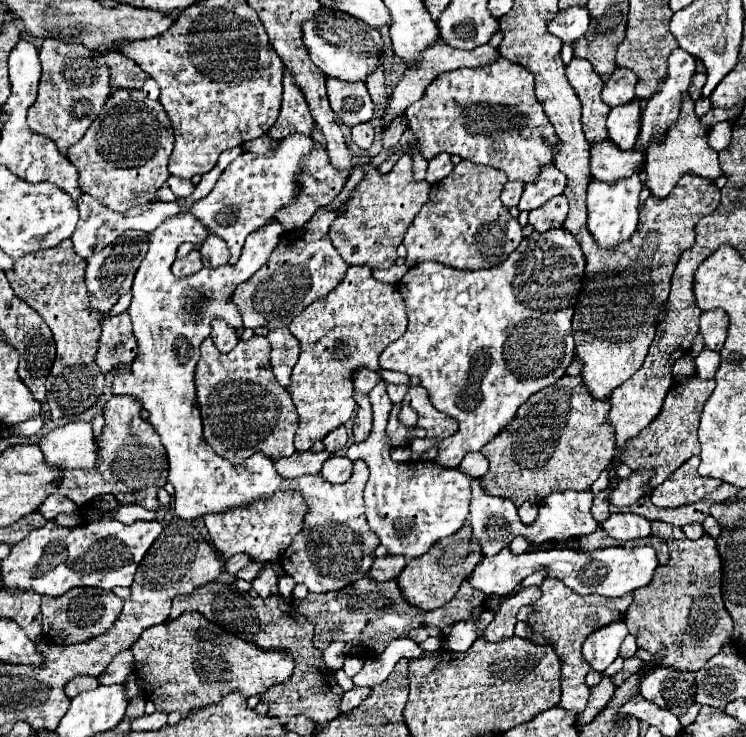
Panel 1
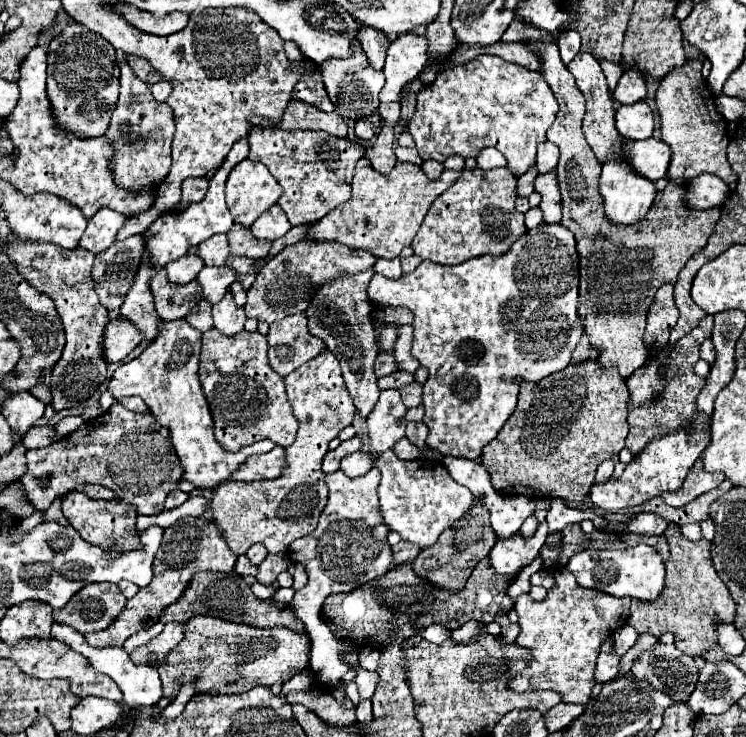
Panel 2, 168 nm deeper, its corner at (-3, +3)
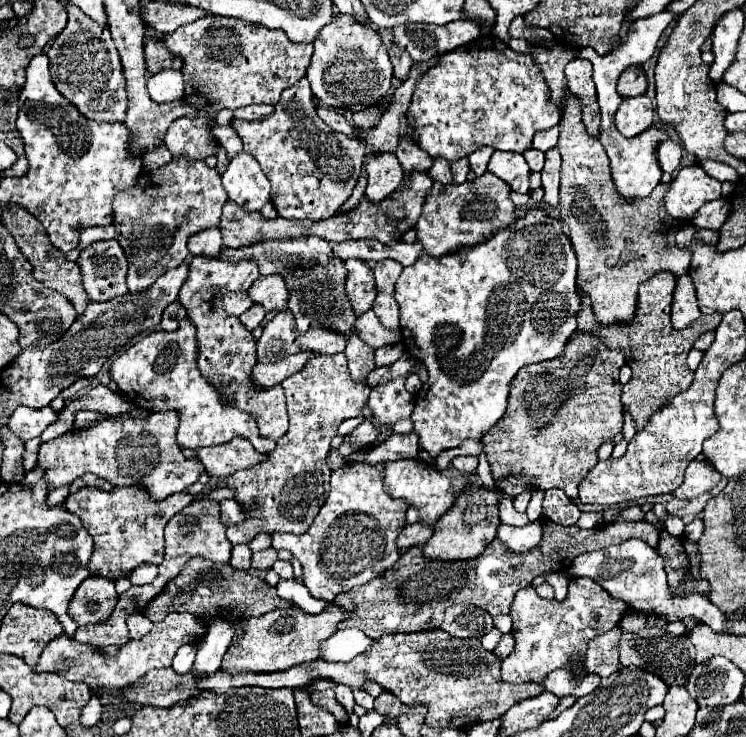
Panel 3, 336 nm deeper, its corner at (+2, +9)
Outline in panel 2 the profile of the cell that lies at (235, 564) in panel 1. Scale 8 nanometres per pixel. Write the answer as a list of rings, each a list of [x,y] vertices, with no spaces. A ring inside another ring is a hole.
[[[253,545],[251,549],[247,549],[247,559],[253,563],[253,565],[259,565],[265,557],[267,557],[267,549],[263,545]]]

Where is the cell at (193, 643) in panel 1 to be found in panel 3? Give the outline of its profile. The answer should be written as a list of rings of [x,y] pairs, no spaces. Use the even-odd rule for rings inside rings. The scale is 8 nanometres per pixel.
[[[328,603],[324,611],[318,615],[310,615],[300,607],[290,607],[290,609],[274,609],[272,613],[260,617],[250,617],[244,621],[246,633],[240,639],[240,643],[228,647],[226,657],[222,661],[222,669],[226,669],[228,673],[242,673],[242,671],[272,673],[280,669],[290,669],[294,665],[300,665],[302,661],[320,659],[320,643],[326,641],[330,635],[334,635],[338,631],[338,623],[348,617],[350,613],[346,613],[346,609],[334,603]]]

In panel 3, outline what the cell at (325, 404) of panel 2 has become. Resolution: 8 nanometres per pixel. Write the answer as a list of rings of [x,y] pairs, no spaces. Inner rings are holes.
[[[318,355],[306,363],[306,369],[302,373],[294,373],[294,377],[288,377],[282,381],[282,387],[286,391],[286,405],[288,405],[288,419],[290,427],[282,439],[276,441],[276,449],[270,453],[270,457],[244,471],[236,471],[234,475],[228,477],[228,487],[236,491],[236,501],[242,505],[242,511],[250,517],[250,521],[244,521],[242,525],[232,525],[228,527],[226,535],[230,543],[248,543],[254,539],[254,535],[266,531],[266,533],[294,533],[300,535],[304,533],[312,519],[318,515],[320,507],[328,499],[330,493],[330,469],[326,465],[326,457],[330,447],[330,441],[336,437],[336,431],[342,421],[350,417],[358,417],[362,409],[368,403],[370,395],[370,385],[368,383],[356,383],[350,377],[346,357],[344,355]]]

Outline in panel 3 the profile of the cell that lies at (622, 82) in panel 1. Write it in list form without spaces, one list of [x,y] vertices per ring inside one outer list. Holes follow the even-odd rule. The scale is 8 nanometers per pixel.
[[[628,67],[618,79],[618,93],[622,97],[644,95],[646,87],[648,87],[648,81],[646,81],[642,67]]]

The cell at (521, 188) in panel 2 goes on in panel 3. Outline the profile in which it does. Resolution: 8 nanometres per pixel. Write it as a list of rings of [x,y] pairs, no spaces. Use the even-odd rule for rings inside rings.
[[[528,149],[528,151],[524,153],[524,157],[526,157],[526,163],[530,165],[532,171],[540,171],[540,169],[544,167],[544,153],[542,153],[542,151],[538,151],[538,149]]]

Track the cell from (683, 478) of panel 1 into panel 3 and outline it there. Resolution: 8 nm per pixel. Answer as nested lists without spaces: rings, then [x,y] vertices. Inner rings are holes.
[[[694,459],[686,469],[684,483],[672,495],[678,499],[694,499],[694,497],[710,491],[714,485],[718,485],[720,477],[722,475],[718,471],[714,471],[710,465]]]

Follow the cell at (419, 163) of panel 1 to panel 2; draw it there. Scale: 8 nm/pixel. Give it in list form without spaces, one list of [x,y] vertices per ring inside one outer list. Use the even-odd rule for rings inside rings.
[[[423,161],[421,169],[423,169],[423,173],[425,173],[427,177],[437,179],[437,177],[441,175],[441,171],[443,171],[443,165],[441,165],[439,161]]]

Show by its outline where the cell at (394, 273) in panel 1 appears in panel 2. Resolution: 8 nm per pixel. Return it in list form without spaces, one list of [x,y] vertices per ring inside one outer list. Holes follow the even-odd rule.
[[[371,267],[359,275],[349,275],[331,285],[323,285],[307,307],[309,331],[319,339],[323,339],[323,343],[341,361],[341,373],[345,385],[361,417],[367,417],[373,411],[381,393],[377,387],[377,377],[373,373],[373,361],[379,349],[375,347],[375,331],[371,327],[371,303],[367,297],[367,285],[373,275],[375,269]]]

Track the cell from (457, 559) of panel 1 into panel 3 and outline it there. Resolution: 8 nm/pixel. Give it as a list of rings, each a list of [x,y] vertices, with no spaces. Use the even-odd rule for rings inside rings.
[[[476,481],[470,485],[466,483],[462,493],[456,497],[454,505],[434,525],[434,535],[424,545],[424,557],[444,559],[444,561],[478,557],[478,553],[482,553],[482,549],[496,537],[496,529],[500,525],[500,519],[498,519],[500,499],[502,495],[498,491],[486,489]]]

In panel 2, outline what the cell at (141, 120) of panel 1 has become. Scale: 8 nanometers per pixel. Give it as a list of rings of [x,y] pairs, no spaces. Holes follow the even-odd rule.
[[[125,59],[119,63],[121,67],[121,93],[117,107],[111,115],[111,123],[107,133],[103,135],[111,147],[113,147],[113,157],[111,159],[111,173],[113,181],[119,189],[127,191],[155,191],[159,187],[169,169],[171,169],[171,141],[175,133],[175,123],[173,123],[173,111],[169,105],[159,103],[153,99],[149,85],[139,81],[131,67],[125,65]]]

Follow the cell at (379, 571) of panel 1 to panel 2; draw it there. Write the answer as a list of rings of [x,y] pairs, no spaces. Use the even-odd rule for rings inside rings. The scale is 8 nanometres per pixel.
[[[399,541],[393,547],[393,565],[401,565],[401,563],[407,563],[407,561],[413,561],[419,555],[419,551],[421,551],[421,547],[415,547],[413,543],[407,543],[407,541]]]

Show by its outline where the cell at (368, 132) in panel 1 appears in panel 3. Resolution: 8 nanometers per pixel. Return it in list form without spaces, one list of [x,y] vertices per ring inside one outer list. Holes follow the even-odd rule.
[[[368,107],[364,111],[354,113],[352,119],[354,119],[354,125],[358,129],[372,129],[380,121],[380,117],[382,117],[382,109],[380,107]]]

